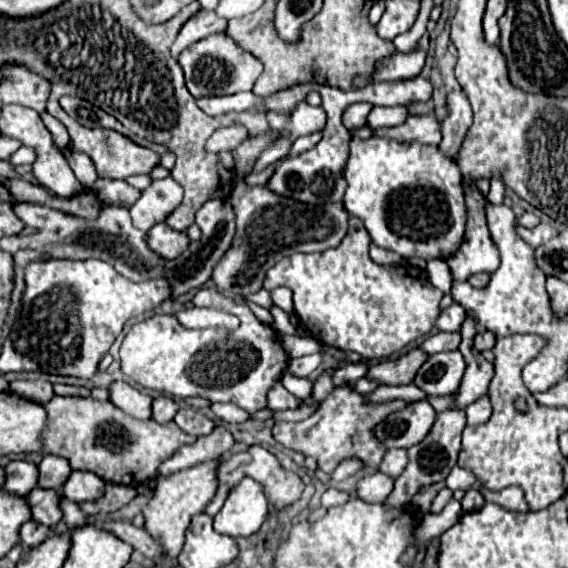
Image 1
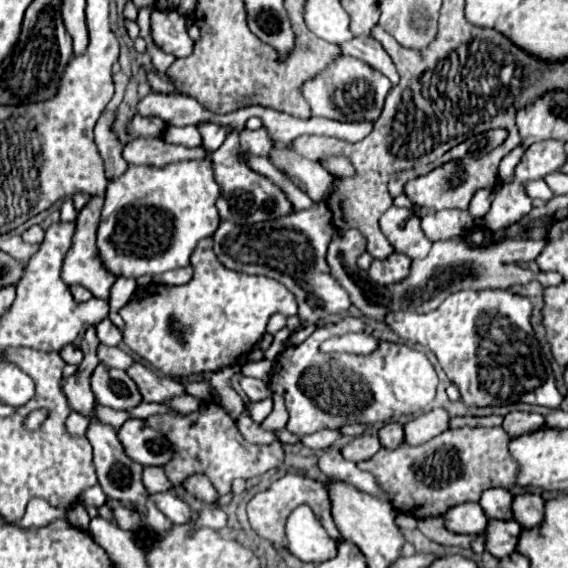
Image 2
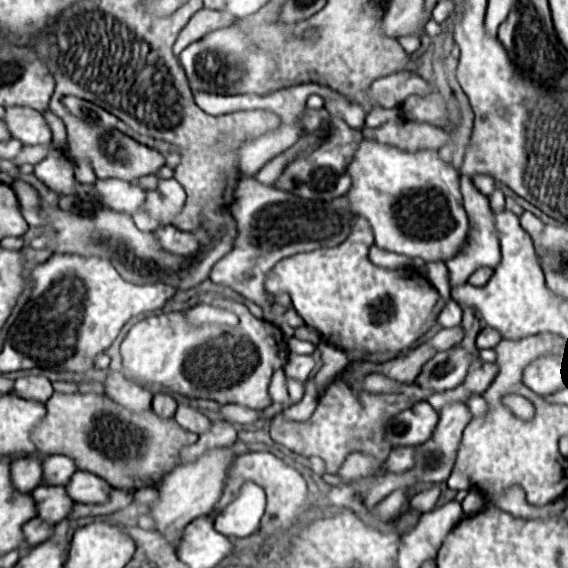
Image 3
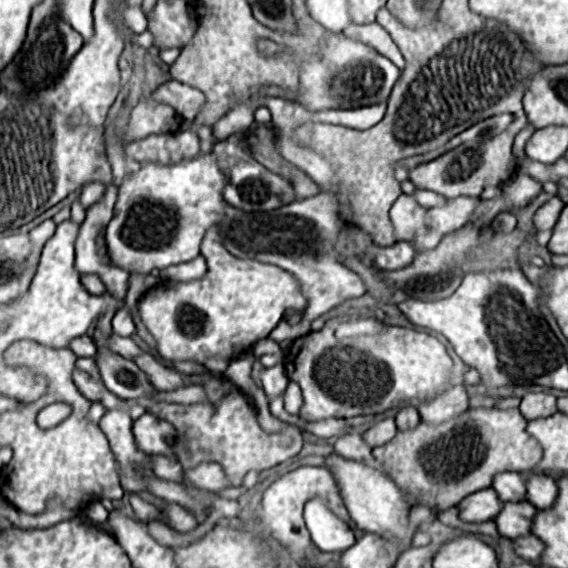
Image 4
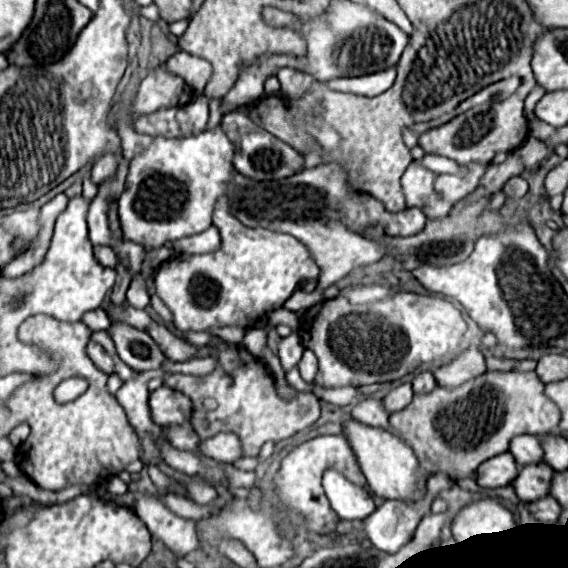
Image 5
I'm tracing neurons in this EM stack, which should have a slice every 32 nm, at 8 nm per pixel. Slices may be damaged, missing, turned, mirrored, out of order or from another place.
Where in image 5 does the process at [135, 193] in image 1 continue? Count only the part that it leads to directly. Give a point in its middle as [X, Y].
[454, 188]

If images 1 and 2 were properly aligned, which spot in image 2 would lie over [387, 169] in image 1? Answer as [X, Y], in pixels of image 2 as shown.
[178, 188]

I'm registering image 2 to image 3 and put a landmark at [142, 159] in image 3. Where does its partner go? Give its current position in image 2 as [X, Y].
[423, 188]

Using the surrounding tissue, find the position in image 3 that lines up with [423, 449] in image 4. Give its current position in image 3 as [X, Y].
[147, 433]

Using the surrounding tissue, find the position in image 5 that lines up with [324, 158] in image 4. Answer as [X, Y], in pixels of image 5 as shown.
[335, 126]

